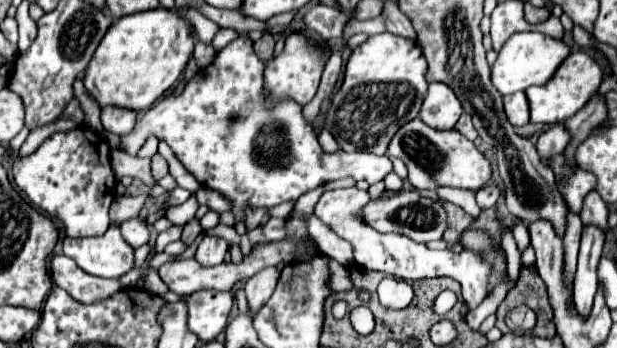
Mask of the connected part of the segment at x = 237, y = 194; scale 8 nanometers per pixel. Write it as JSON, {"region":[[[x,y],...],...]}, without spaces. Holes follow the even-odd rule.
{"region":[[[241,34],[237,40],[227,44],[207,68],[199,70],[179,96],[165,96],[137,120],[135,128],[129,134],[119,136],[121,150],[135,156],[149,136],[165,140],[171,146],[173,154],[197,178],[201,186],[215,190],[229,200],[235,222],[245,222],[245,208],[273,208],[283,202],[295,202],[305,192],[347,176],[375,184],[393,170],[387,156],[371,156],[369,152],[345,152],[341,148],[331,154],[325,152],[317,142],[313,122],[305,120],[303,116],[303,106],[289,96],[275,100],[273,108],[267,108],[269,98],[265,94],[263,68],[265,64],[253,52],[253,42],[245,34]],[[251,142],[255,148],[255,168],[251,168]]]}

